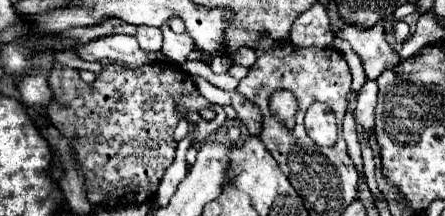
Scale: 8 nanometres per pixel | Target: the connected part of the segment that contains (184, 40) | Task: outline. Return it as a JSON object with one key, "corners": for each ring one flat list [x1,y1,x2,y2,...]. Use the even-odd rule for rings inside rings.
{"corners":[[162,24,162,32,164,32,162,52,168,58,176,60,176,64,184,64,186,62,186,56,194,48,194,40,190,40,190,36,186,32,184,34,174,34,168,24]]}

